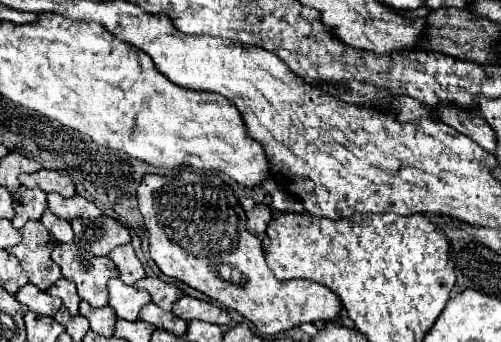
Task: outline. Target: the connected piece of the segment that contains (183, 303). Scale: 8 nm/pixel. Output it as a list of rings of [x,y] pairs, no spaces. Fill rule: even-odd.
[[[181,296],[173,304],[173,314],[187,320],[187,322],[203,320],[203,322],[211,322],[211,324],[219,324],[219,326],[231,324],[227,310],[223,310],[221,306],[217,306],[213,302],[197,300],[197,298],[191,298],[191,296]]]

